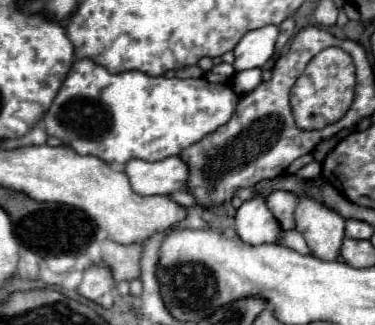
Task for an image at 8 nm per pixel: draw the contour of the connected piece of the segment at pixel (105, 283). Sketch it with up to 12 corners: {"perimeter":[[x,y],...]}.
{"perimeter":[[97,264],[83,272],[77,294],[103,308],[113,306],[115,280]]}

